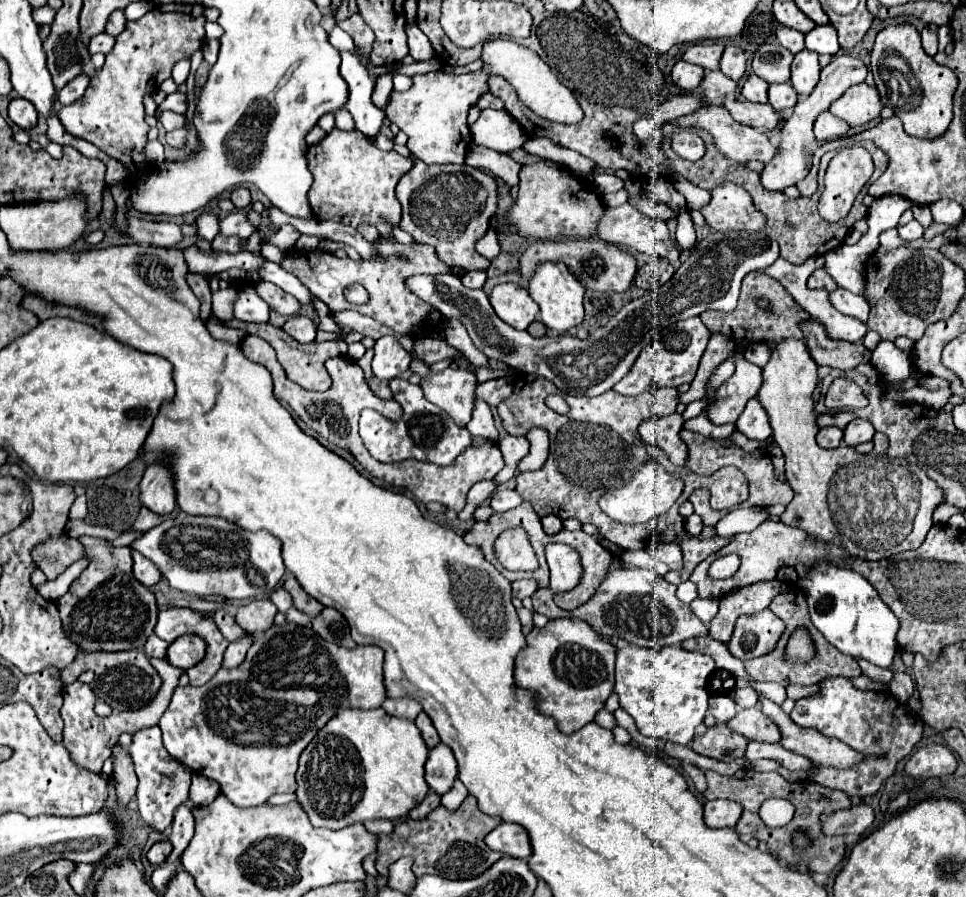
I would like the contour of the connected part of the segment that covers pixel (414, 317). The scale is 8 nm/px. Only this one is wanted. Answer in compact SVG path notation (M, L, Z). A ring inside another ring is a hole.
M388 236L378 237L374 241L378 253L383 259L360 259L354 261L350 257L338 259L332 253L314 249L314 251L290 251L286 253L286 259L282 267L296 275L310 291L314 297L324 301L332 313L354 309L362 315L368 315L388 327L392 327L400 335L408 335L414 327L420 327L420 331L430 333L434 325L430 325L430 313L436 311L430 303L424 303L418 295L412 295L408 287L404 287L404 279L412 275L442 275L442 273L452 273L452 267L442 263L436 255L436 249L432 245L422 245L422 243L399 243L396 240L389 240ZM350 283L362 283L370 295L368 303L364 305L354 305L348 303L344 297L344 289Z

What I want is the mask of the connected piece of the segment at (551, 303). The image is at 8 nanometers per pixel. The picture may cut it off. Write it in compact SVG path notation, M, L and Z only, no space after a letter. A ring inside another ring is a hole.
M544 261L538 263L530 285L528 285L530 297L540 305L540 319L542 323L556 331L556 333L566 333L572 327L578 327L584 319L584 307L582 307L582 297L584 297L584 287L582 283L568 271L568 267L560 261Z

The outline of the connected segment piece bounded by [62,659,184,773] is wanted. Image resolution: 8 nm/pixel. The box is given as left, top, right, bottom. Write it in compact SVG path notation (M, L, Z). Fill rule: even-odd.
M150 659L152 665L156 667L160 679L162 679L162 687L160 691L156 693L156 699L152 699L152 703L148 703L148 707L140 707L136 711L120 711L118 715L112 713L110 717L106 719L100 719L96 713L94 713L94 704L96 702L96 695L92 691L92 688L87 683L80 683L80 681L74 681L70 685L64 687L64 705L62 705L62 719L64 719L64 745L68 747L72 759L80 765L80 767L86 767L94 773L100 773L102 769L102 763L110 757L112 753L112 747L118 743L118 737L122 733L136 733L144 727L152 727L152 725L158 725L164 709L168 707L170 703L170 695L172 691L176 689L178 685L178 679L180 675L184 673L184 669L176 669L170 665L168 659Z

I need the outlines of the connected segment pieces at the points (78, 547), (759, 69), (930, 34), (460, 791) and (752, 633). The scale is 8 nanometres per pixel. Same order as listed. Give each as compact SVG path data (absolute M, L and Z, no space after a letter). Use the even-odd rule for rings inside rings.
M62 533L56 539L48 539L46 543L34 547L32 551L34 563L48 579L56 579L68 565L84 557L84 547L78 539Z
M764 43L758 47L752 59L752 71L766 83L790 81L790 63L794 55L780 43Z
M926 25L924 31L922 31L922 47L924 47L924 51L926 51L930 57L934 57L936 51L938 51L936 31L938 31L936 25Z
M456 779L454 785L452 785L452 789L442 795L442 805L444 805L446 809L458 809L466 795L468 795L468 791L466 791L464 783L460 783L460 779Z
M770 609L754 615L742 615L736 621L728 649L740 661L768 655L768 651L776 649L776 643L782 637L784 629L786 625Z

